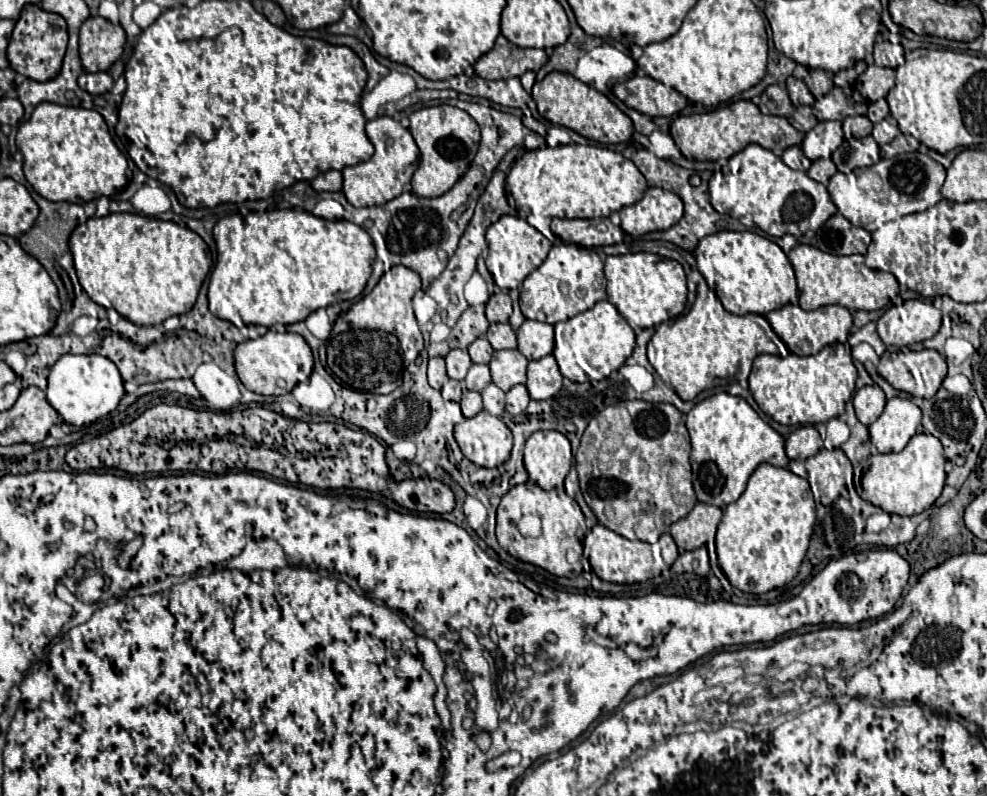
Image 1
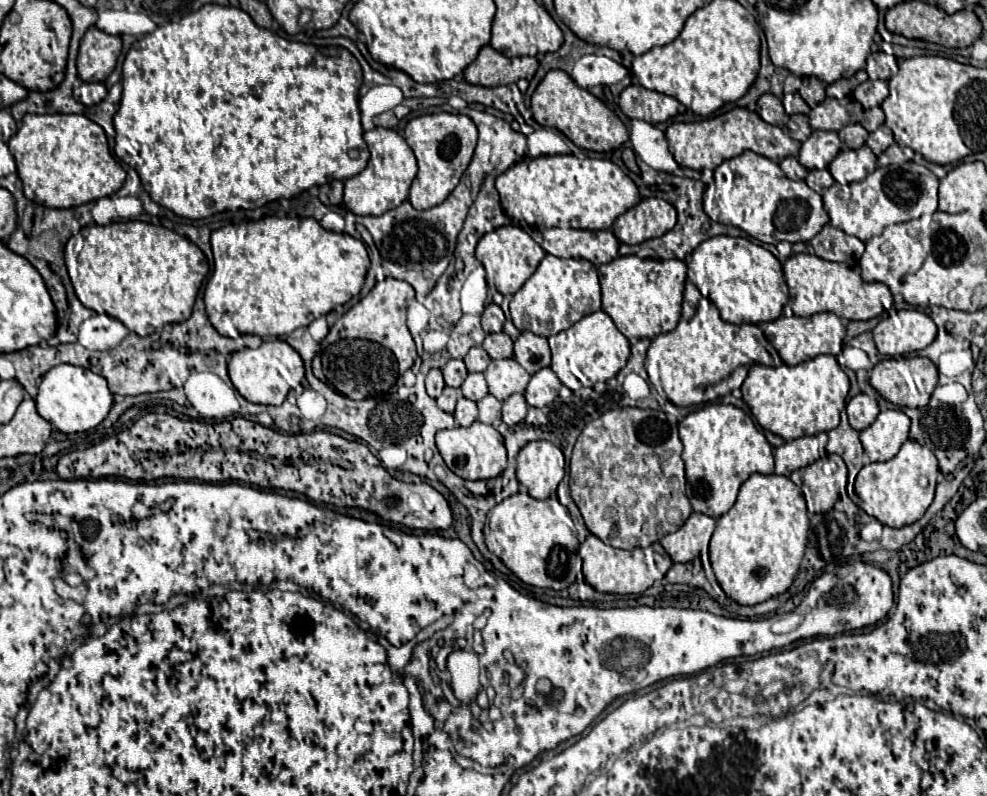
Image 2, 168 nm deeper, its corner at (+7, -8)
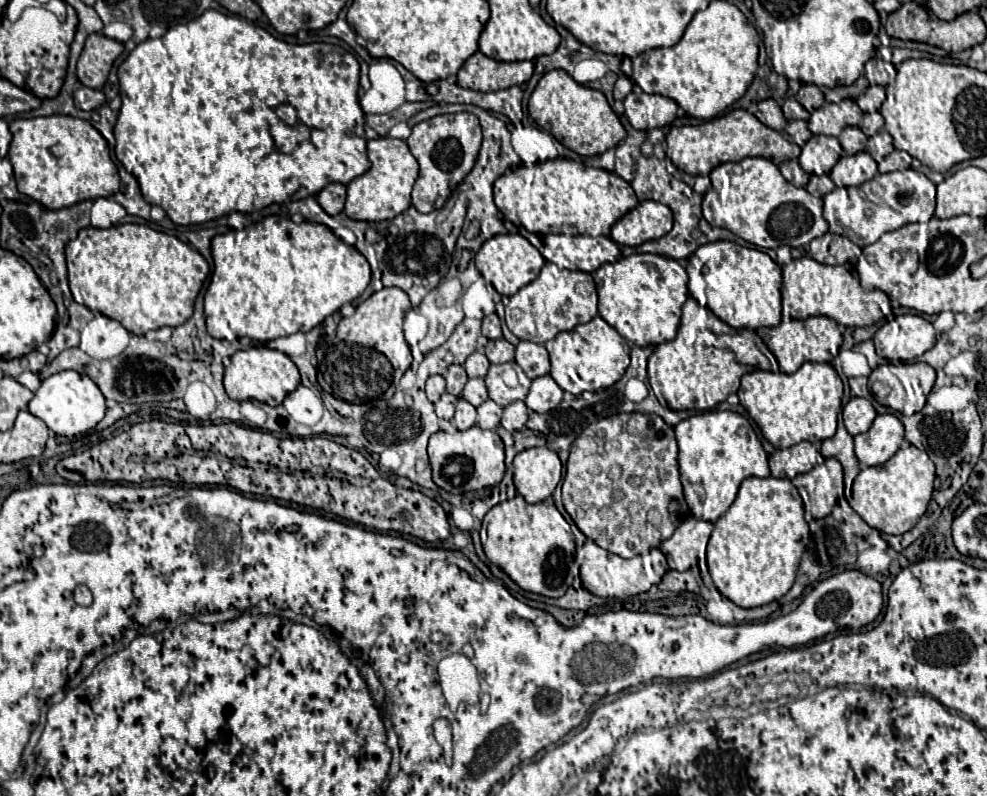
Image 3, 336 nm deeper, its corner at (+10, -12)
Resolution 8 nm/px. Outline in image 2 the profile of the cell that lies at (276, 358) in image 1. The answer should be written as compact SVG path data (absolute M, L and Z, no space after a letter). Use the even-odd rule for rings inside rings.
M263 341L257 349L241 349L235 351L228 362L228 374L239 391L239 395L251 403L261 405L281 405L291 389L301 385L305 377L303 359L299 353L285 341Z

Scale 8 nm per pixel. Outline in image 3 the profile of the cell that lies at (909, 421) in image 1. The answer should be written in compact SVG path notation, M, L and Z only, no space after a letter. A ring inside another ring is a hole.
M886 413L878 415L866 433L854 437L856 457L862 465L886 463L904 441L904 425L898 417Z

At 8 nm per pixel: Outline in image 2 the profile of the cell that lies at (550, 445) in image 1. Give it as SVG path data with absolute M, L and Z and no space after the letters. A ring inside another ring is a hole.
M549 441L527 443L517 455L516 476L535 499L555 495L565 475L565 459L559 447Z

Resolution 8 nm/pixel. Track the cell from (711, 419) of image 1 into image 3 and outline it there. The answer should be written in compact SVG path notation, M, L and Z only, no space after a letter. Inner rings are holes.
M704 411L680 421L674 429L680 447L680 481L696 519L714 523L730 509L746 477L770 477L768 455L754 427L742 415L734 411Z

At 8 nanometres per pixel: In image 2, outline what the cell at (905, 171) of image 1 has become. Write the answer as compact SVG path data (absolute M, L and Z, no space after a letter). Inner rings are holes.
M907 161L897 167L879 167L859 183L849 183L845 187L833 183L823 193L823 203L833 227L867 241L891 223L919 219L925 213L933 215L937 211L937 185L937 177L927 167Z

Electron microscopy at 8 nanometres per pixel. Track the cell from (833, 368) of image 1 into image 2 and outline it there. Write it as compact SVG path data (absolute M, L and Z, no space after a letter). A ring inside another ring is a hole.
M819 355L795 367L753 365L741 385L743 401L749 405L757 423L785 441L795 439L795 431L817 435L835 429L839 425L841 409L845 409L847 391L849 379L833 355Z

